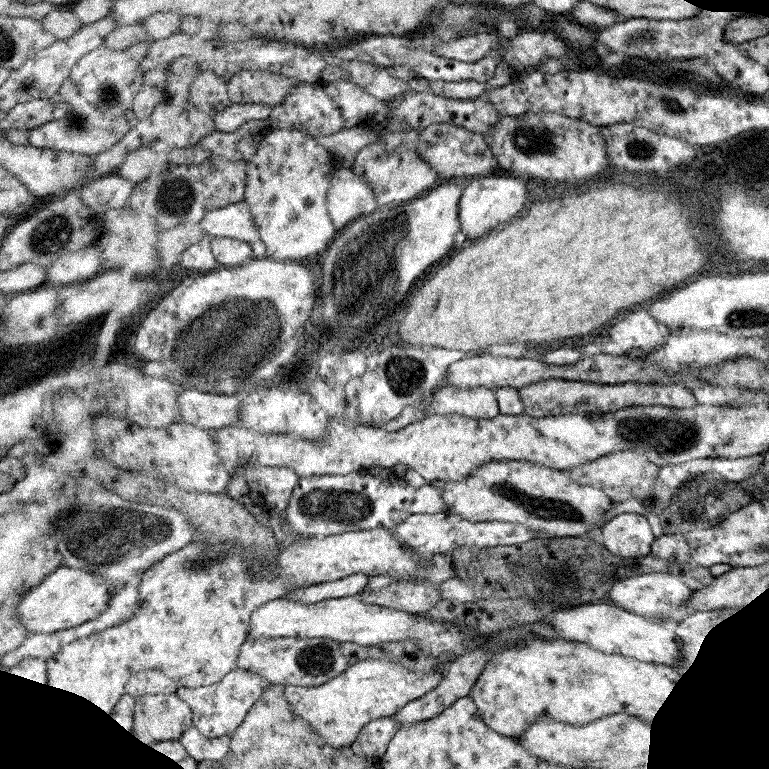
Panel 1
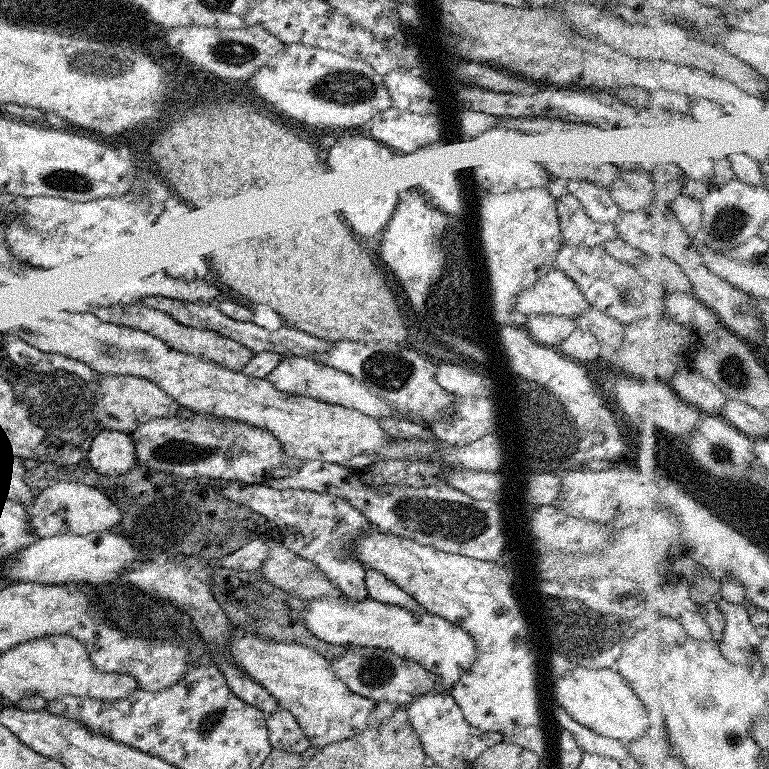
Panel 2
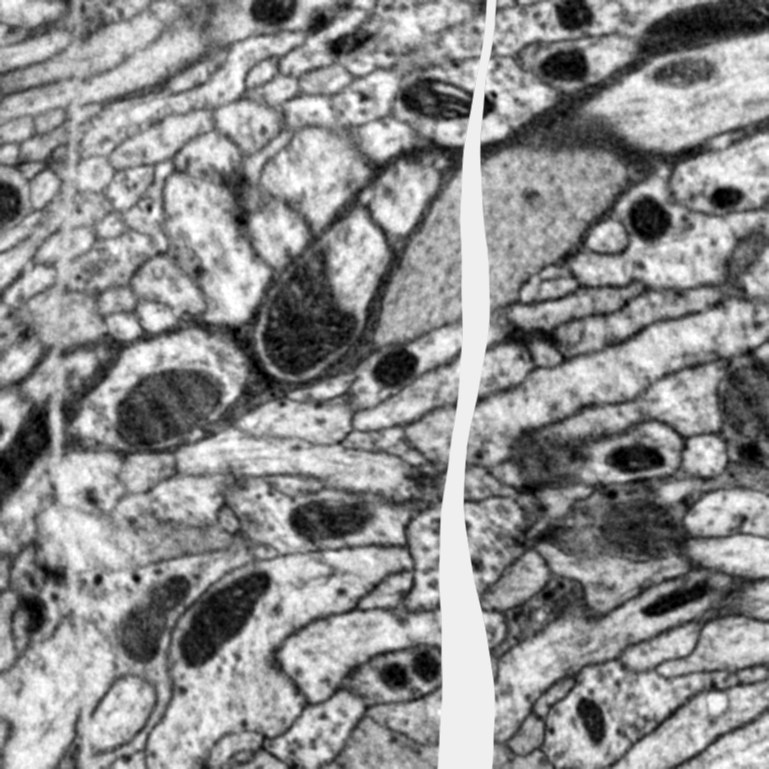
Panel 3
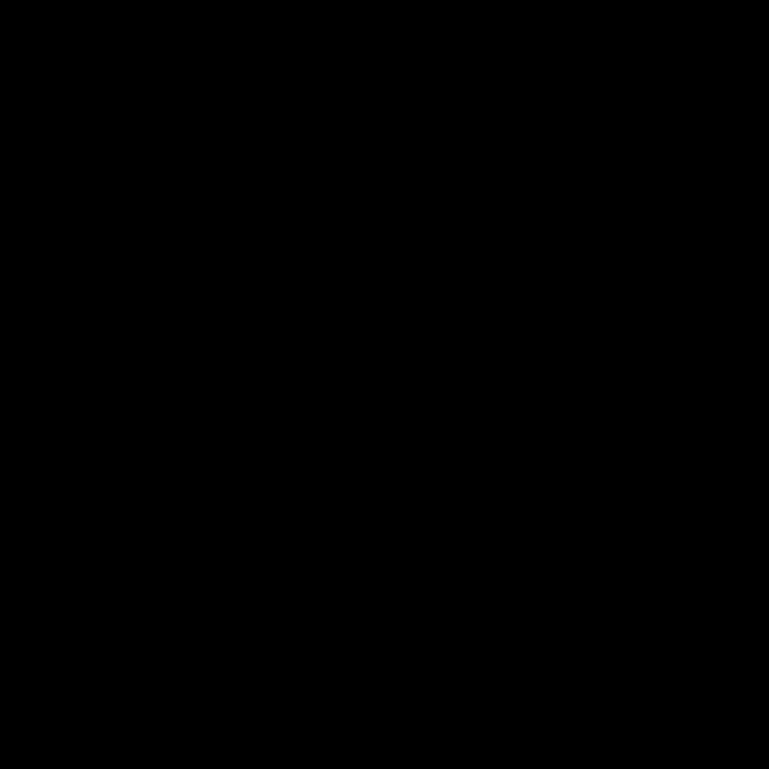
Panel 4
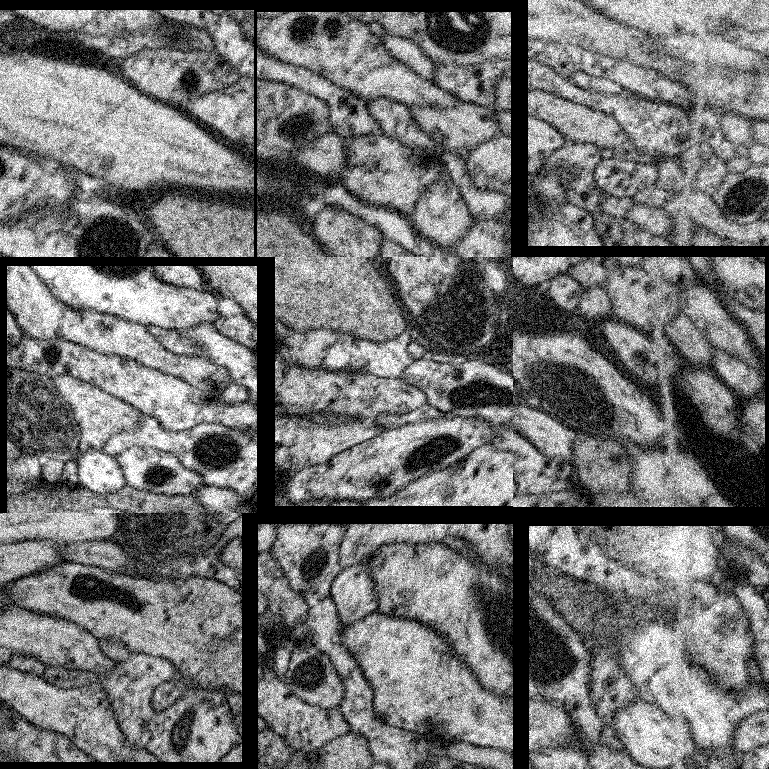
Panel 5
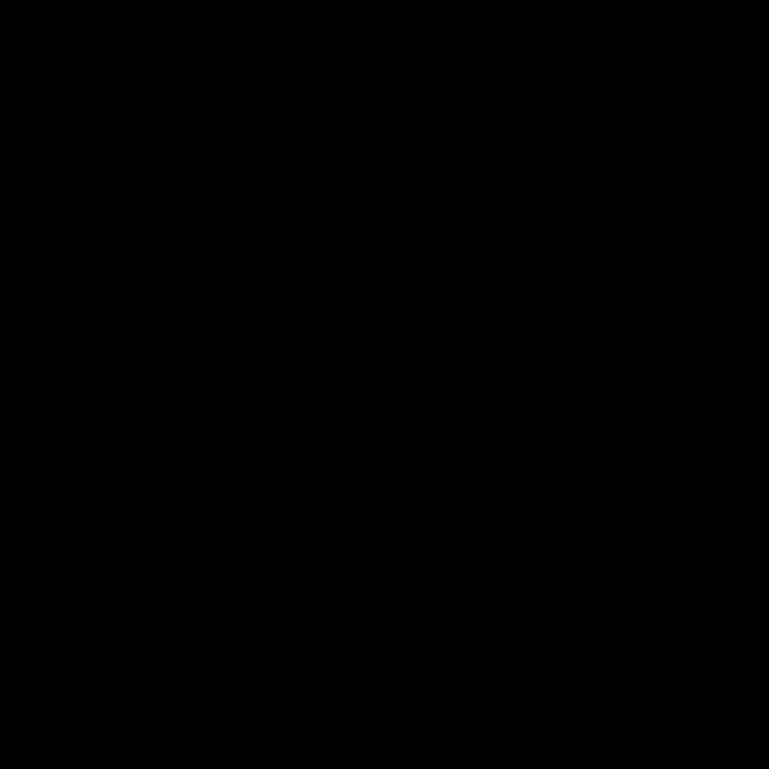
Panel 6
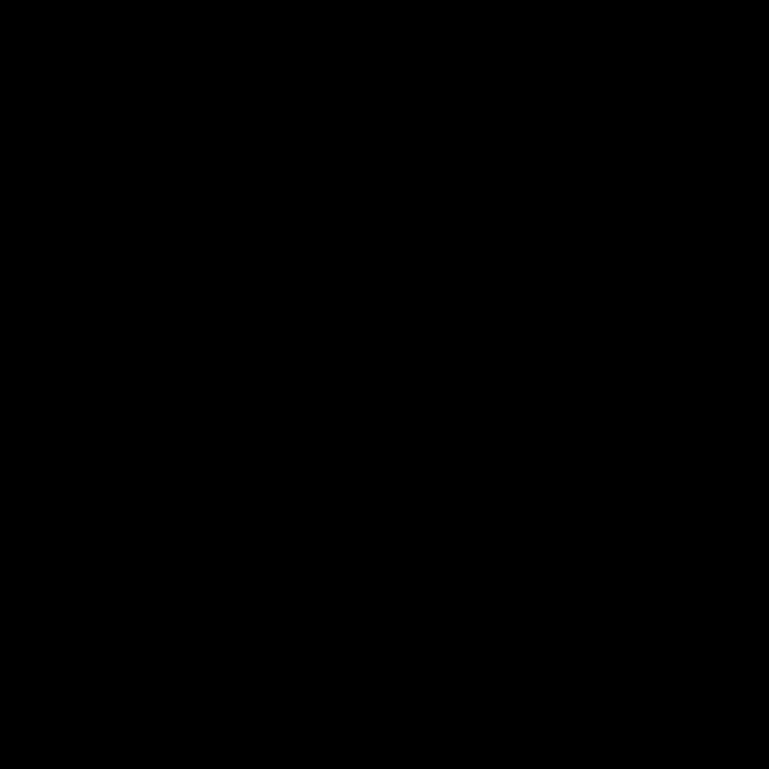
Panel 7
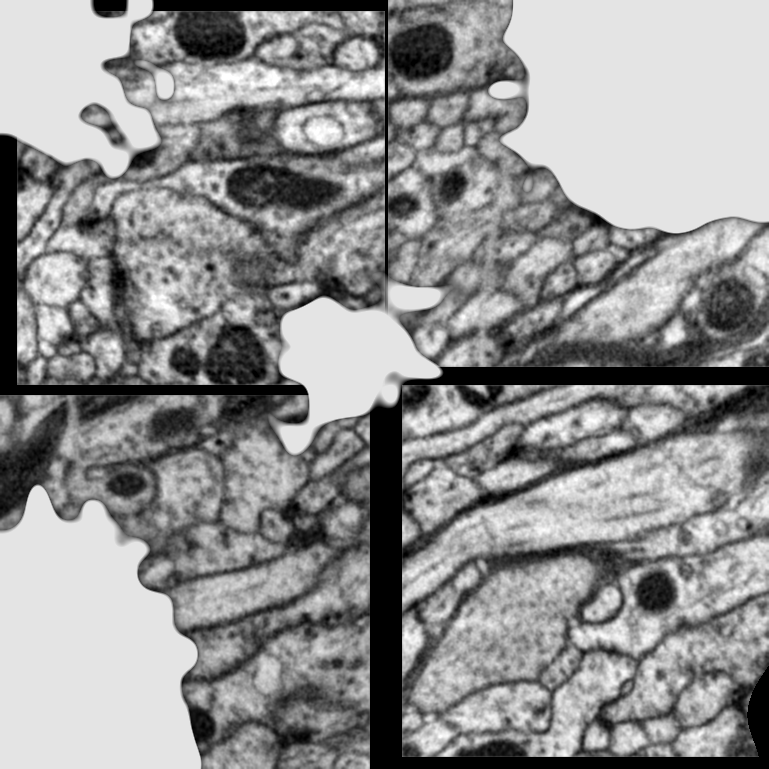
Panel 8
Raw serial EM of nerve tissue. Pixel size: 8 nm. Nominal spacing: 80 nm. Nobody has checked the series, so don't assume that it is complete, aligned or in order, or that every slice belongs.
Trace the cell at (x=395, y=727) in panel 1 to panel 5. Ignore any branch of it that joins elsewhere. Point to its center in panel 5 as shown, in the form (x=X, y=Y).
(x=269, y=749)

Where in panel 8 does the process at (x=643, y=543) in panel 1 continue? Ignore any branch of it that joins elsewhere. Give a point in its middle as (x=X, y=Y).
(x=356, y=54)

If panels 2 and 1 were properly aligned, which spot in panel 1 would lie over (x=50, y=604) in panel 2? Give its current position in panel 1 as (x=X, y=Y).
(x=651, y=685)

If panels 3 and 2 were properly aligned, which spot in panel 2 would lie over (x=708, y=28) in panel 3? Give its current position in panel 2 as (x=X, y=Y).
(x=84, y=19)

